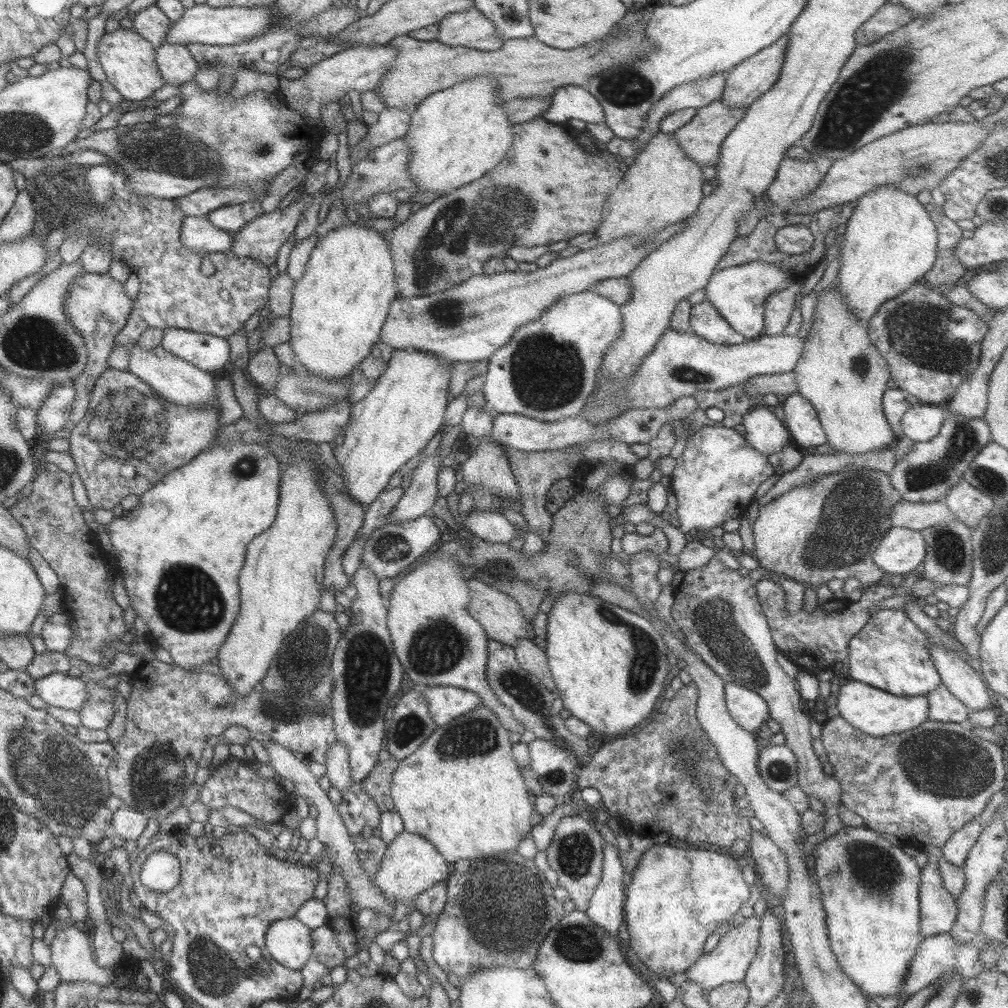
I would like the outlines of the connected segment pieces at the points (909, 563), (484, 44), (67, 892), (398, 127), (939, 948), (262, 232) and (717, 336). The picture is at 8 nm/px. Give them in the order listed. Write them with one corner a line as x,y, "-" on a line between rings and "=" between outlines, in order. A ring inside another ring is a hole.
889,528
878,543
871,559
887,576
908,574
924,560
925,544
919,531
=
475,8
445,16
437,27
435,41
447,47
493,52
504,42
490,20
=
73,870
65,876
58,900
67,907
69,918
75,925
80,925
88,918
85,907
85,885
=
384,108
377,113
377,121
367,126
367,134
354,147
350,160
354,160
364,149
369,151
402,138
409,129
410,114
397,108
=
949,933
923,937
915,948
914,956
909,964
900,992
911,996
925,988
925,986
928,986
931,982
947,975
947,972
955,972
959,977
969,979
977,976
982,971
978,947
972,942
955,943
955,940
953,940
=
304,194
299,198
298,202
290,203
286,208
276,208
267,214
263,213
253,220
250,220
247,224
244,224
239,231
233,233
229,252
231,252
233,256
237,256
237,258
251,258
251,260
257,260
267,267
271,266
271,264
275,262
280,246
293,234
295,223
297,223
299,217
301,217
303,206
312,202
313,199
314,194
=
709,301
690,306
689,332
711,344
734,345
745,340
717,313

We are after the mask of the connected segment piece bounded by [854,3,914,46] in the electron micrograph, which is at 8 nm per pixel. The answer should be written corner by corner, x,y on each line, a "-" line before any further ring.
883,4
866,22
859,26
854,35
854,42
856,45
871,45
897,28
902,28
912,19
914,16
905,8
897,4

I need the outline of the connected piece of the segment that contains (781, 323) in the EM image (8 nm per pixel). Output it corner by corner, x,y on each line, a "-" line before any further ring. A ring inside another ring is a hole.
793,281
784,290
771,294
764,300
762,334
775,336
782,332
794,308
799,286

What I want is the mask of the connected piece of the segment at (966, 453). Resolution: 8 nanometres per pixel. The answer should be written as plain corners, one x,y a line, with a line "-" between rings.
943,405
944,419
937,431
937,435
933,438
923,441
912,441
913,445
909,451
898,460
891,468
888,478
890,486
900,495
904,502
916,504
937,503
943,500
947,492
955,487
956,482
959,482
963,475
963,470
969,466
969,462
990,441
990,432
984,419
959,419
959,416
953,415
947,410
947,405

